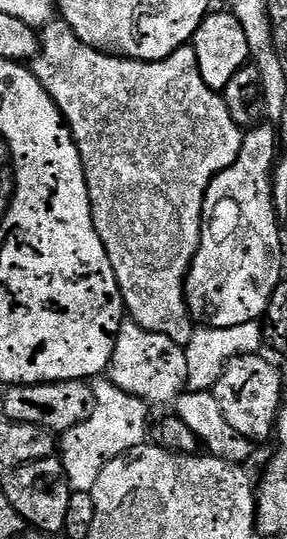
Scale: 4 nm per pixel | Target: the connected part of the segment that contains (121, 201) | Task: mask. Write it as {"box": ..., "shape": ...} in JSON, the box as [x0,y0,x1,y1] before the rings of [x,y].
{"box":[32,20,243,347],"shape":[[[53,20],[40,30],[40,45],[38,54],[32,60],[32,69],[36,80],[50,95],[62,119],[70,127],[70,135],[74,138],[76,148],[80,152],[80,160],[84,164],[84,176],[88,184],[88,196],[92,208],[92,220],[96,228],[96,236],[100,236],[100,244],[104,244],[104,252],[108,252],[108,260],[112,264],[112,272],[116,272],[116,284],[122,293],[122,305],[129,321],[135,322],[140,328],[148,332],[160,332],[176,344],[185,347],[192,340],[196,323],[190,317],[190,309],[186,303],[186,273],[190,270],[192,260],[198,251],[202,239],[202,209],[208,192],[208,184],[220,172],[224,172],[236,160],[242,147],[243,127],[236,124],[232,112],[228,108],[225,97],[219,91],[208,88],[204,84],[204,76],[200,76],[200,64],[196,64],[196,52],[193,45],[180,47],[172,56],[159,62],[138,62],[135,58],[123,58],[113,54],[103,54],[101,50],[94,50],[84,44],[72,32],[68,23]]]}

